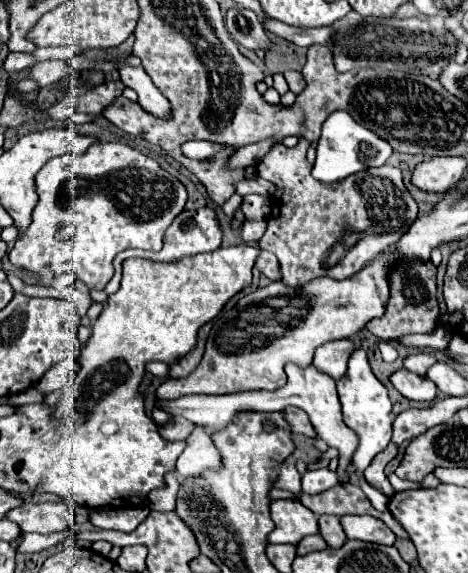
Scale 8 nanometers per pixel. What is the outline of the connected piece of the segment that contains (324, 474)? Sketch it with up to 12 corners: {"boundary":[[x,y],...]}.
{"boundary":[[329,468],[301,476],[303,494],[319,494],[341,484]]}

